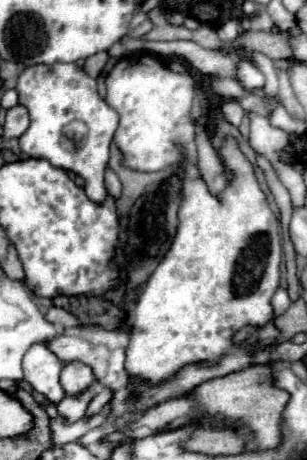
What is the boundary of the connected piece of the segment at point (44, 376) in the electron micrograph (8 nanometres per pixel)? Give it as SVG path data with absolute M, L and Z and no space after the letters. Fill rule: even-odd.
M36 343L26 351L22 369L24 381L28 381L34 391L44 393L52 403L58 403L60 397L64 397L64 389L60 385L62 361L44 343Z

